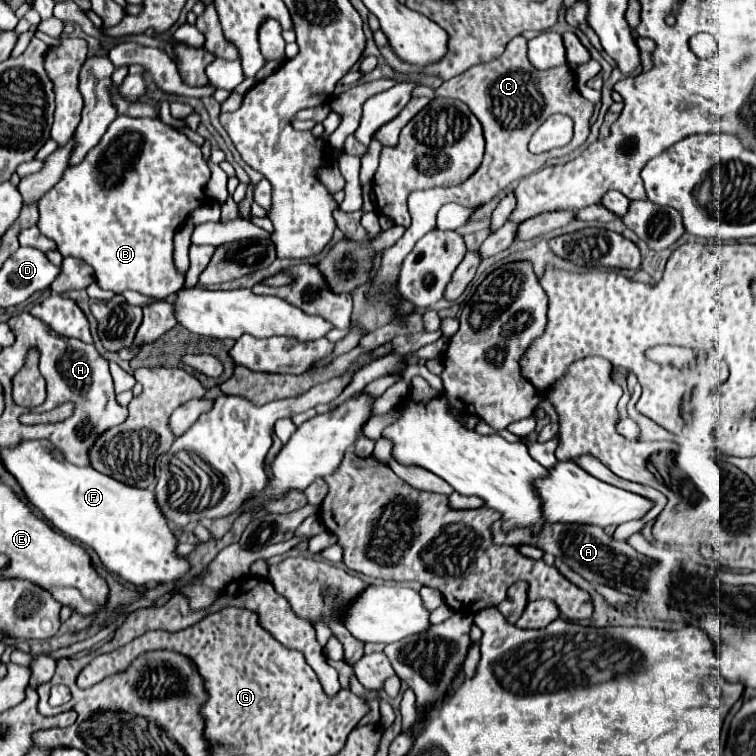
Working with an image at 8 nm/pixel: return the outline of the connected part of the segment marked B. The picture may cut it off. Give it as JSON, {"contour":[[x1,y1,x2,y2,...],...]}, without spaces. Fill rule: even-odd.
{"contour":[[118,116,86,158,76,166,68,166,60,182,40,198,38,228,56,242,62,256,88,262,94,268,94,278,100,288,112,290,114,294,136,290,164,300,184,286,184,276,178,276,172,260,172,236,176,228,208,200,208,180,208,160,200,146,184,132,164,124,160,118]]}

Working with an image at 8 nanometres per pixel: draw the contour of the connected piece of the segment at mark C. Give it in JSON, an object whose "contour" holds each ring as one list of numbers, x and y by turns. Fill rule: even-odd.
{"contour":[[514,36,504,54,492,62,478,64,468,68,464,74,454,76,442,86,434,90,434,98,454,98,462,100,464,104,470,106,474,116,480,120,484,128,484,138,486,138,486,154,484,162,480,168,462,184,454,188,430,188,422,192,414,192,408,198,408,208,412,216,410,228,404,232,404,236,384,252,382,258,382,268,380,276,376,278,376,284,380,282,390,282,398,278,398,266,402,264,402,258,414,248,414,244,430,230,436,226,436,214,444,204,456,202,464,208,480,208,488,204,492,198,496,198,508,184,540,170,546,160,566,156,574,152,580,144,586,142,588,132,590,132,590,116,594,110,594,104,588,102,576,88,576,78,574,72,568,66,556,66,550,70,532,70,530,62,526,62,526,38,524,36],[554,112,566,114,574,120,574,138,568,146,554,148,544,154,532,154,528,150,528,140,534,134,534,130]]}

